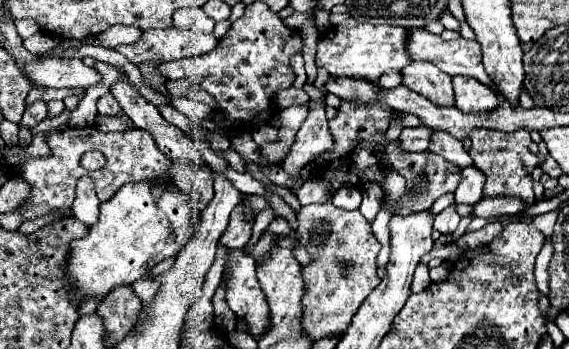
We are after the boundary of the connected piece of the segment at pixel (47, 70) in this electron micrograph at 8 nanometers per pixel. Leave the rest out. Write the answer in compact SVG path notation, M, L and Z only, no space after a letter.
M43 57L39 63L23 69L33 83L43 87L81 87L89 89L101 81L101 75L87 67L81 59L49 59Z

